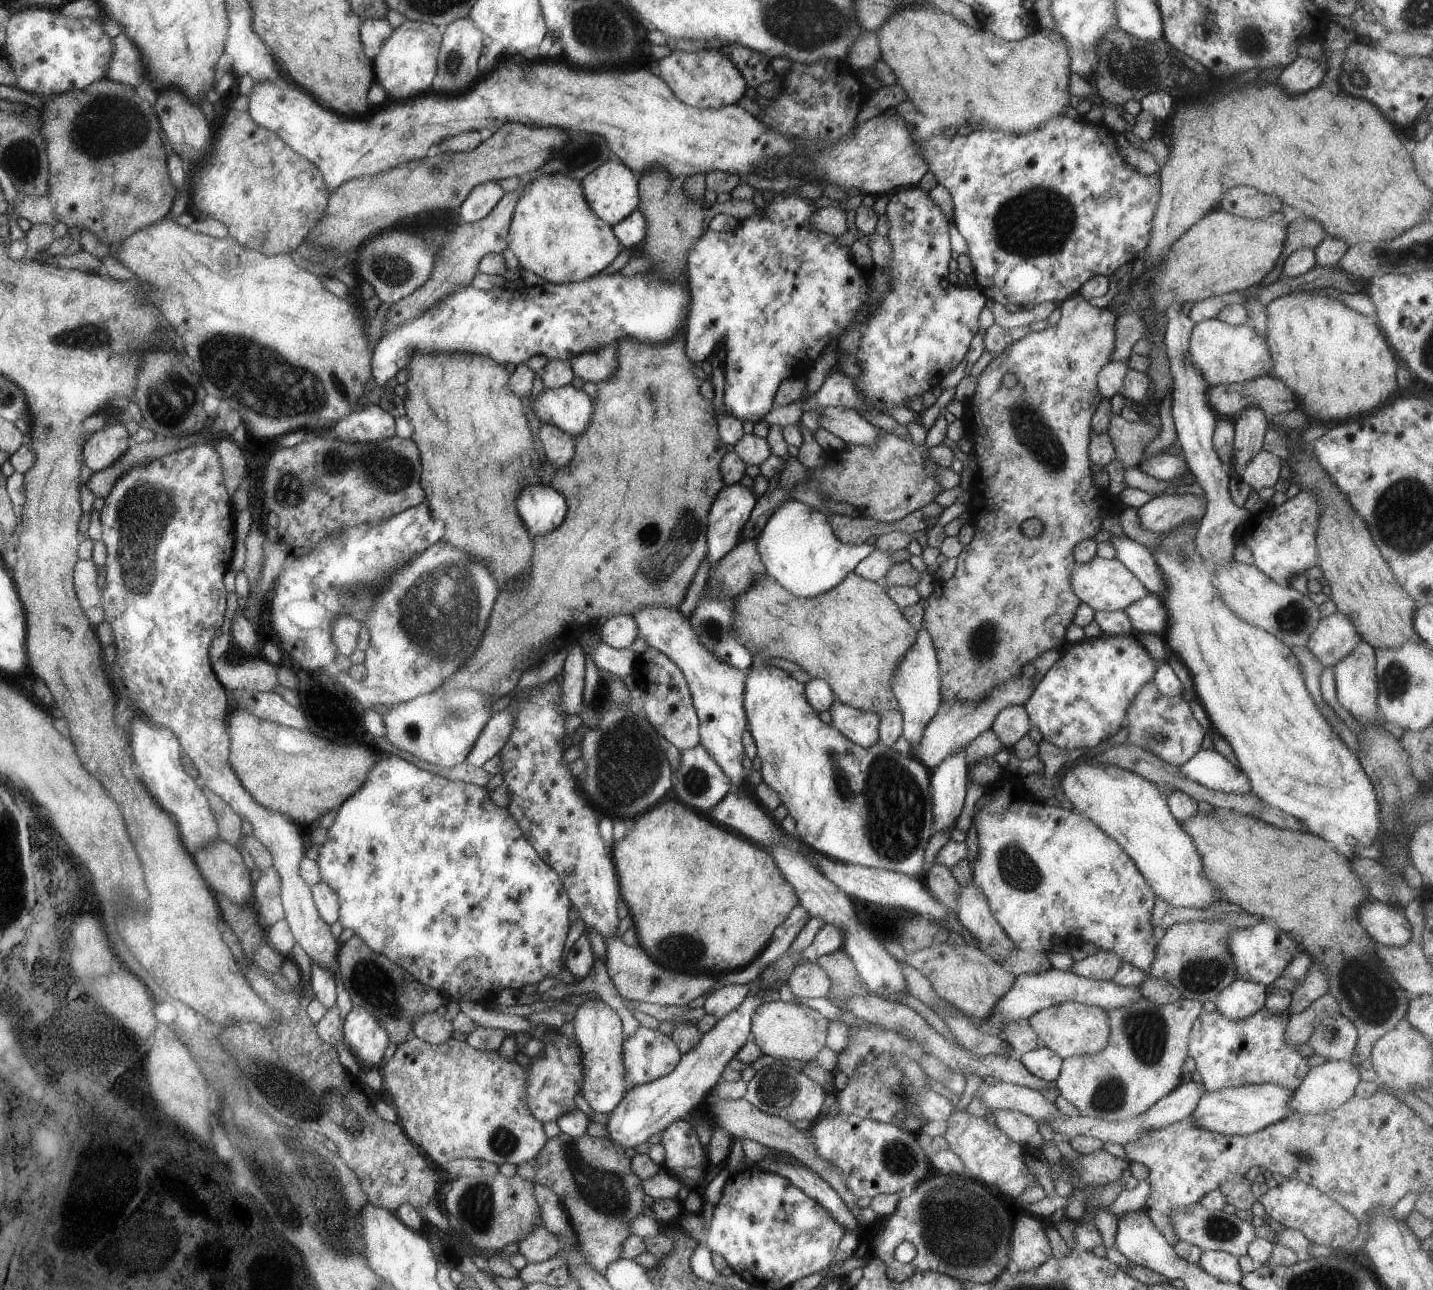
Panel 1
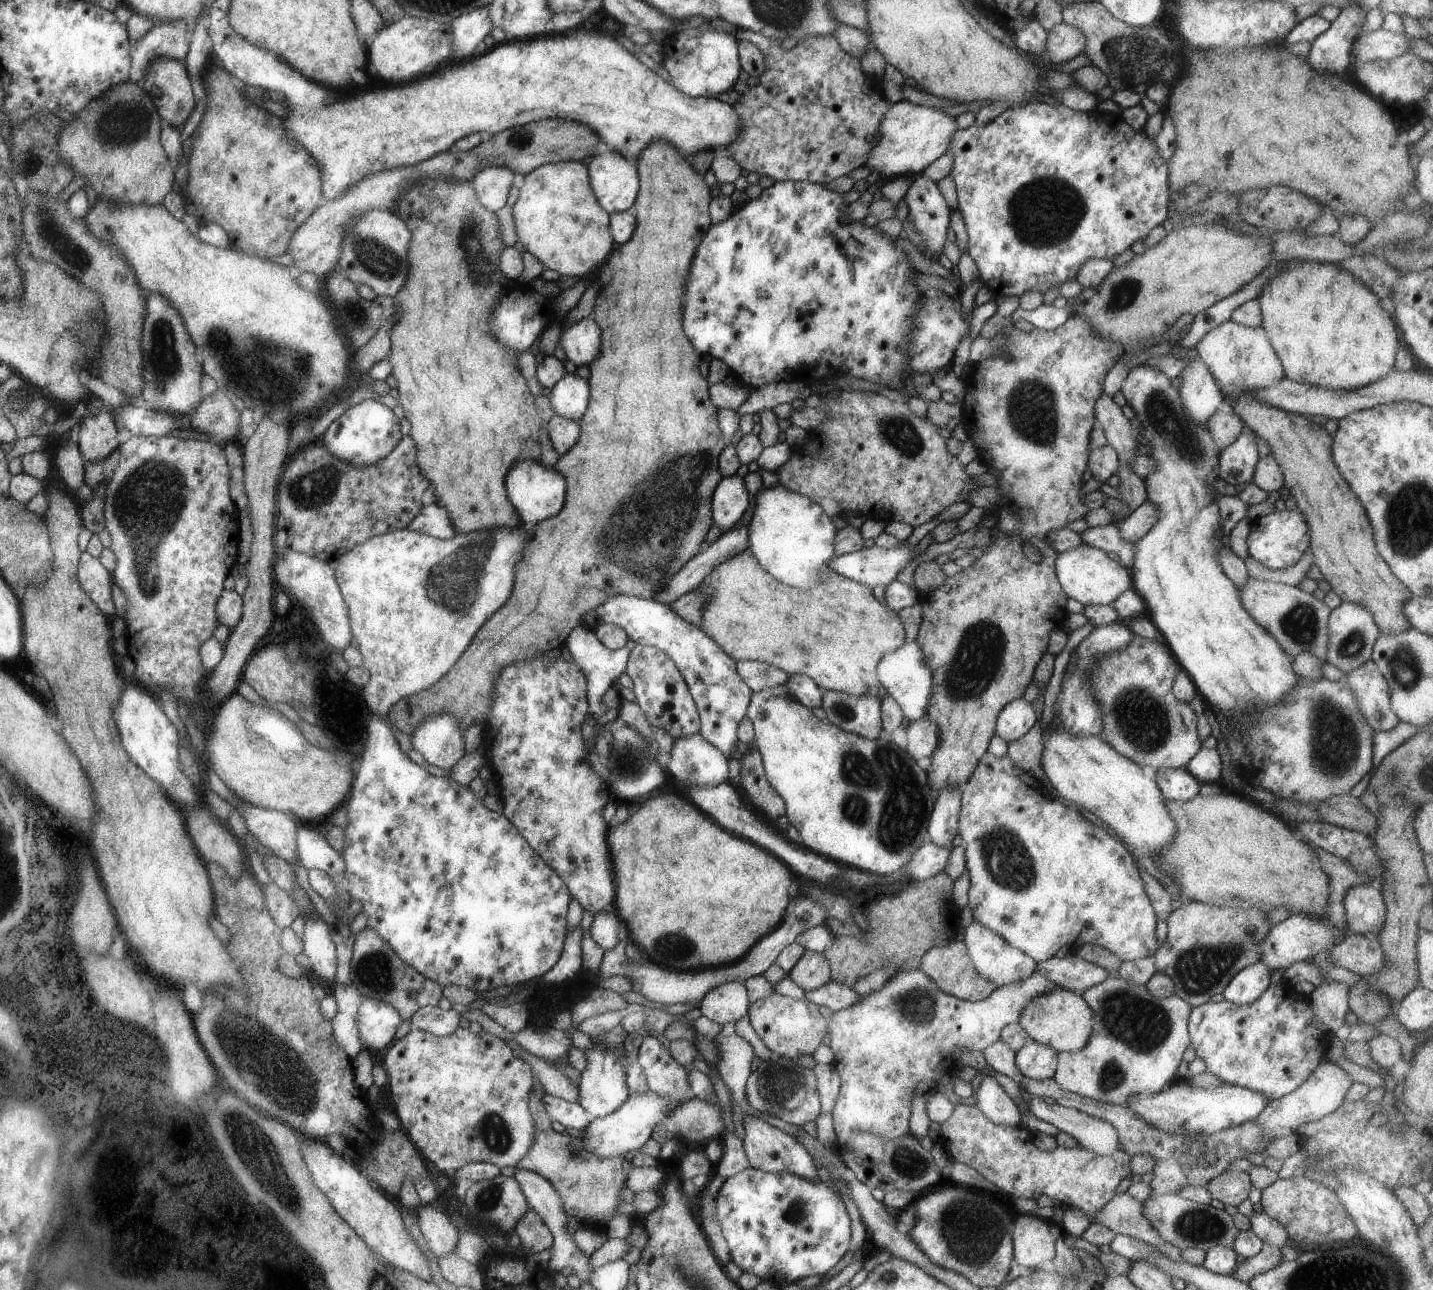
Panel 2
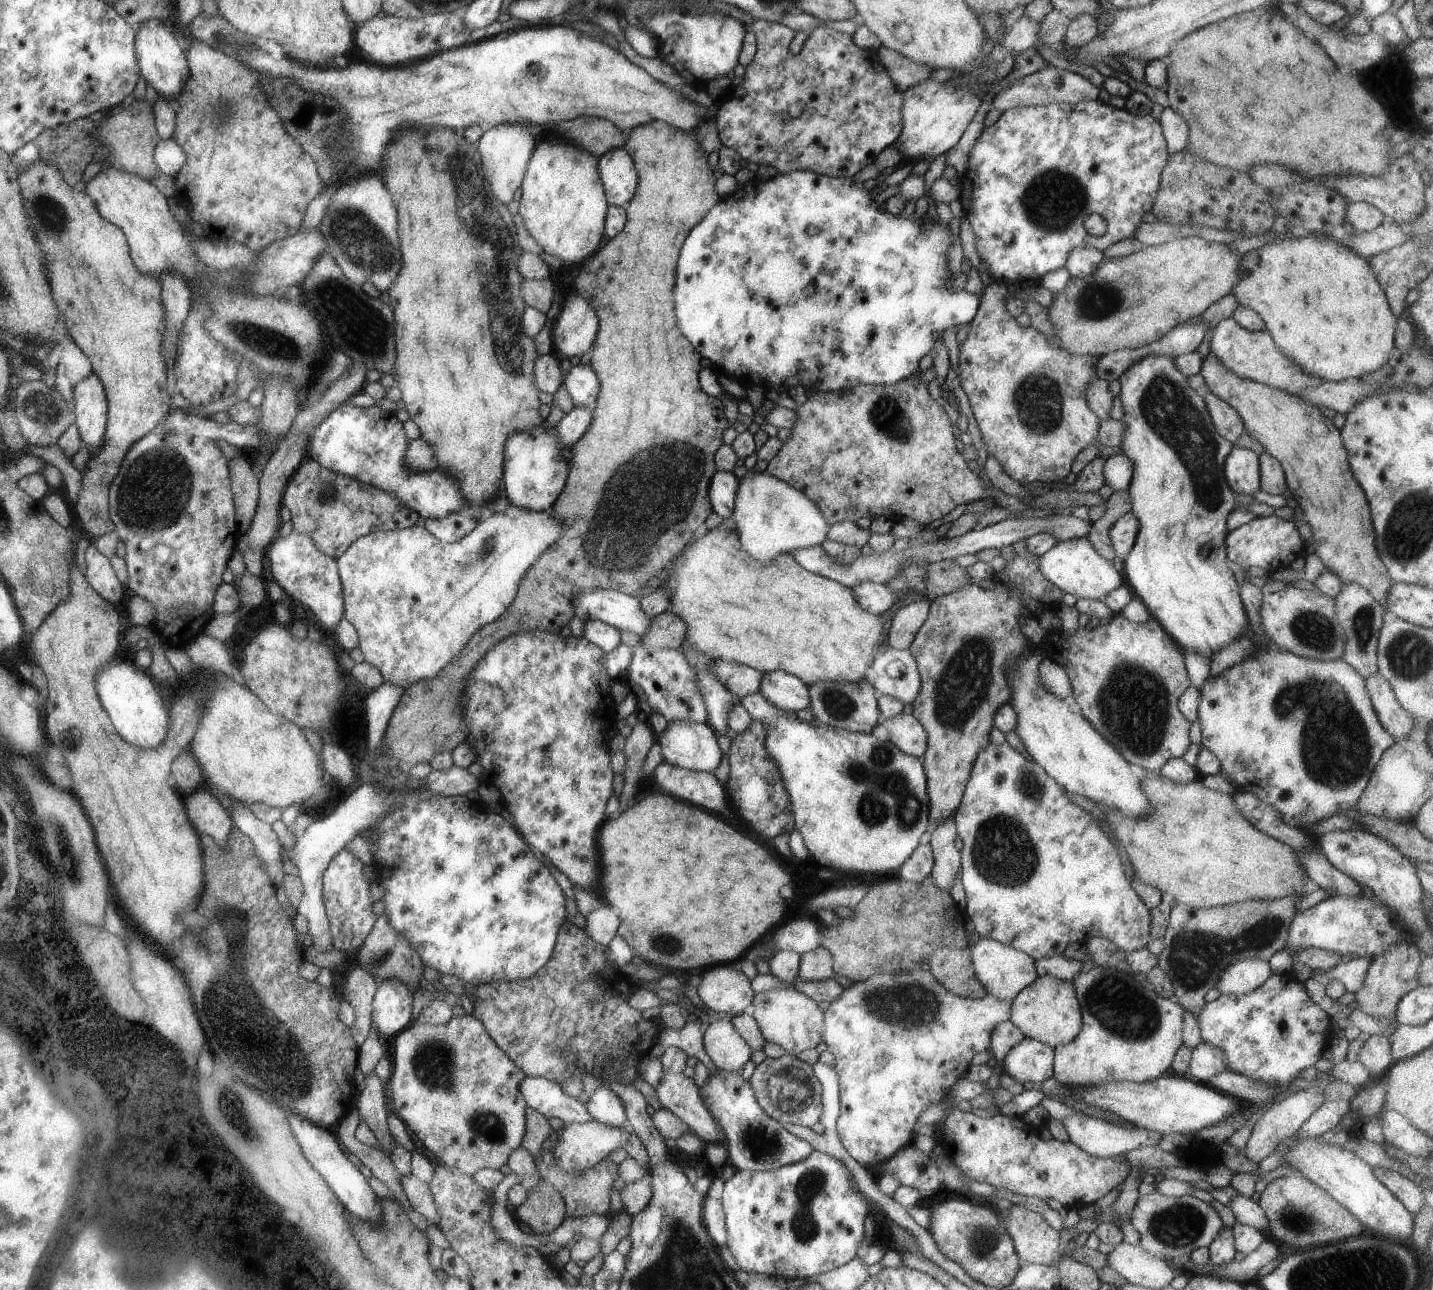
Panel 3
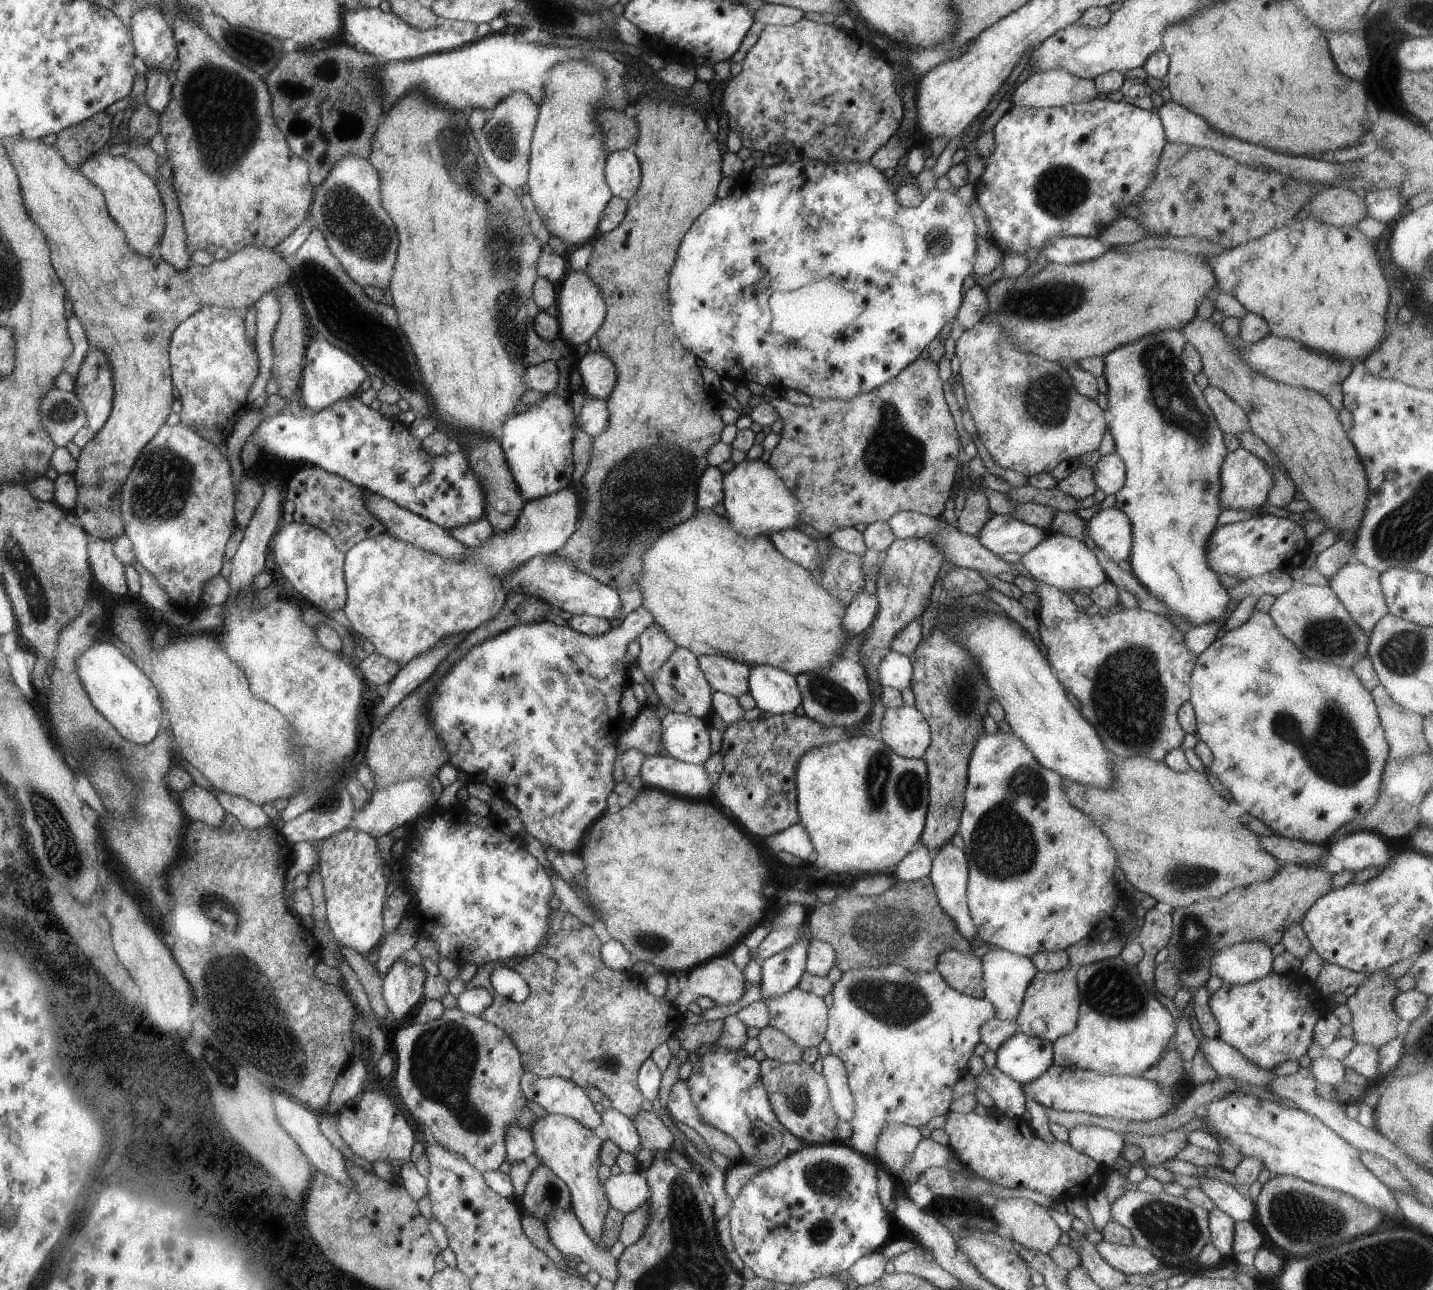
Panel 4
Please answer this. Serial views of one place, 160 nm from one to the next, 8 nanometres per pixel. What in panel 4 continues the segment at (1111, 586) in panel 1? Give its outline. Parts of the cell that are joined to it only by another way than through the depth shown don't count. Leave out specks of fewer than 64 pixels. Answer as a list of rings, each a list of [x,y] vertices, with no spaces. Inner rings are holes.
[[[1048,533],[1042,542],[1022,555],[1021,561],[1032,576],[1032,580],[1065,592],[1078,591],[1082,588],[1092,590],[1108,578],[1097,556],[1086,547],[1086,543],[1060,533]]]

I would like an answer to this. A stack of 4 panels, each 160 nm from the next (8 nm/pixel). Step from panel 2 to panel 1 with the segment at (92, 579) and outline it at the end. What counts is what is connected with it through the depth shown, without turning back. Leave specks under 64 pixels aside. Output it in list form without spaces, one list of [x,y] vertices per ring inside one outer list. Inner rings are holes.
[[[80,560],[74,569],[75,591],[82,603],[83,610],[97,626],[105,620],[106,611],[103,609],[102,588],[98,586],[98,568],[92,560]]]

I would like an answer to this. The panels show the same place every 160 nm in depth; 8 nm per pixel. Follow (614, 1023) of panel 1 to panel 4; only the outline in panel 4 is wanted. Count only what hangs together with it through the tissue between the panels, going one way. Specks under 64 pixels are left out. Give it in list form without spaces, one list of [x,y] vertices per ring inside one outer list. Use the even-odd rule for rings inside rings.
[[[614,1108],[604,1109],[601,1119],[607,1128],[609,1139],[622,1151],[636,1156],[643,1148],[643,1143],[636,1130],[635,1122],[631,1116],[617,1111]]]

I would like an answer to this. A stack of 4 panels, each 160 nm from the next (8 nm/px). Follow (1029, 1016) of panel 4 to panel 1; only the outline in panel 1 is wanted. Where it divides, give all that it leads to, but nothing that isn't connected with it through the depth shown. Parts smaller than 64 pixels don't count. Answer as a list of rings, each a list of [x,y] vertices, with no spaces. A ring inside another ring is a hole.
[[[1063,1003],[1040,1010],[1040,1012],[1028,1019],[1028,1022],[1030,1022],[1030,1026],[1032,1026],[1032,1029],[1039,1037],[1038,1041],[1040,1045],[1052,1050],[1052,1052],[1063,1060],[1066,1058],[1076,1058],[1076,1056],[1092,1056],[1098,1054],[1098,1052],[1101,1052],[1108,1046],[1108,1040],[1110,1040],[1110,1020],[1108,1020],[1108,1014],[1102,1008],[1096,1006],[1086,1006],[1079,1003]]]

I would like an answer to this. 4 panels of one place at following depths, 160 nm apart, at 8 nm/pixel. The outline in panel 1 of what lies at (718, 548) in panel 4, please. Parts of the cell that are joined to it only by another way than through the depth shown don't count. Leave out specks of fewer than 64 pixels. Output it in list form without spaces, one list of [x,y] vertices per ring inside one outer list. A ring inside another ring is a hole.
[[[852,572],[829,592],[815,598],[802,598],[789,593],[779,582],[764,574],[758,575],[750,588],[734,600],[737,611],[735,639],[751,652],[753,658],[757,655],[770,660],[784,658],[798,664],[812,679],[828,682],[837,701],[854,709],[874,712],[878,716],[899,710],[890,678],[900,660],[904,660],[904,654],[914,646],[918,630],[888,597],[884,583],[864,580]]]

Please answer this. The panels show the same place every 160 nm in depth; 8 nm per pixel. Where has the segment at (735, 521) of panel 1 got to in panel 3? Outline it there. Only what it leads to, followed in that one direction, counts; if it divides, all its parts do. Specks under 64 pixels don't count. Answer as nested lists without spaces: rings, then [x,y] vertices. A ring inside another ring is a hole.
[[[717,470],[711,478],[708,498],[712,510],[724,519],[732,516],[738,483],[739,481],[732,471]]]

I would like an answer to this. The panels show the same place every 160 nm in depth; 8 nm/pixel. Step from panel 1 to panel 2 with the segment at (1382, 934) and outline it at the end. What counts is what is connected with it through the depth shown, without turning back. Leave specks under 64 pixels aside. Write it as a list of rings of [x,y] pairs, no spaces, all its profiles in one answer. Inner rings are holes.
[[[1374,882],[1352,886],[1346,891],[1341,907],[1350,932],[1371,936],[1380,932],[1386,905],[1379,886]]]

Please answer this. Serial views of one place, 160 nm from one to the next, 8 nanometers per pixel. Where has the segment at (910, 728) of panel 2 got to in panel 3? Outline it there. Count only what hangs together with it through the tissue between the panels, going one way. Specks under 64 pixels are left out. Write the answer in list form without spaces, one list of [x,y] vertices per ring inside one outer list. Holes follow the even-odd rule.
[[[913,714],[899,715],[881,720],[890,734],[889,741],[903,753],[922,759],[927,747],[927,732]]]

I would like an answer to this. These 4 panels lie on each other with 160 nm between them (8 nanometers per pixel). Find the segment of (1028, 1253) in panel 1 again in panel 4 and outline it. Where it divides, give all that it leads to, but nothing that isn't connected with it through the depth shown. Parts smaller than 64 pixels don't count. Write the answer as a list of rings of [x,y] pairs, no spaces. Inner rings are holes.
[[[1023,1197],[1001,1198],[995,1204],[992,1216],[1014,1242],[1037,1253],[1049,1253],[1058,1244],[1062,1230],[1043,1206]]]

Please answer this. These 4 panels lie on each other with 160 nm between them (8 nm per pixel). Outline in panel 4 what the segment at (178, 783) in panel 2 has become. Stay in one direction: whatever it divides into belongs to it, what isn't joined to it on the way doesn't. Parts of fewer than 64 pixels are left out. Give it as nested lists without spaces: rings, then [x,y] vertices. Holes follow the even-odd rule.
[[[96,641],[77,660],[79,678],[96,710],[130,742],[146,744],[154,741],[160,730],[162,703],[157,688],[150,678],[126,656],[124,646],[116,646],[110,641]]]

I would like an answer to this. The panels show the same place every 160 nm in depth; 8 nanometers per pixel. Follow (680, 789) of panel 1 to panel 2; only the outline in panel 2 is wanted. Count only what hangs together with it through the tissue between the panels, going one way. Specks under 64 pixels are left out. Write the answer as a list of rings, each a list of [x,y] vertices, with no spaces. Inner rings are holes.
[[[698,732],[688,738],[676,738],[668,760],[668,773],[679,786],[718,786],[726,782],[729,760]]]

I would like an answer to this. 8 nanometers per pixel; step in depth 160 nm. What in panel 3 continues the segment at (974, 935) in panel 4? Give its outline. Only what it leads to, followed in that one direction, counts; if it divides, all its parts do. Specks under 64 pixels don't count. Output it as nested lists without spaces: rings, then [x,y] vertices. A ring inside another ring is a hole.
[[[952,819],[931,830],[930,846],[934,855],[932,880],[939,889],[950,890],[956,874],[961,870],[961,852],[956,849],[957,828]]]

